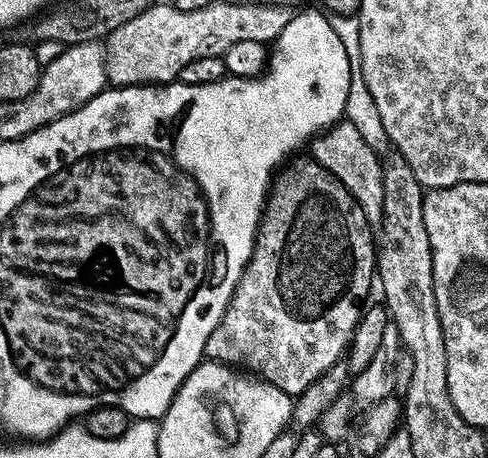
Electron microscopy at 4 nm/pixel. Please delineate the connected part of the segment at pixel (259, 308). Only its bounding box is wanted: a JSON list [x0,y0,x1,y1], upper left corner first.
[205,156,377,395]

